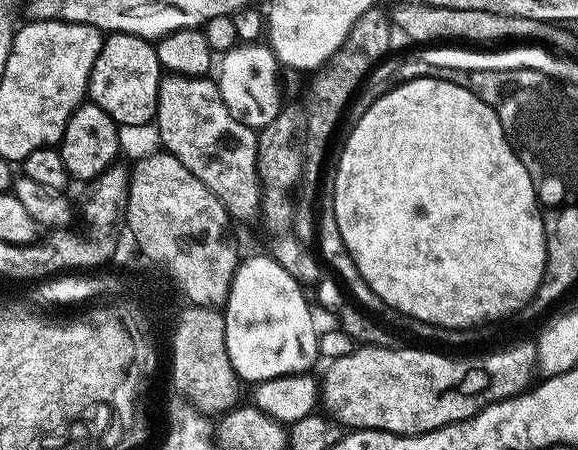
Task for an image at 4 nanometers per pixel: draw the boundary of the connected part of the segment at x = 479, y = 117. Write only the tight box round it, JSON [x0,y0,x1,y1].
[333,79,547,333]

